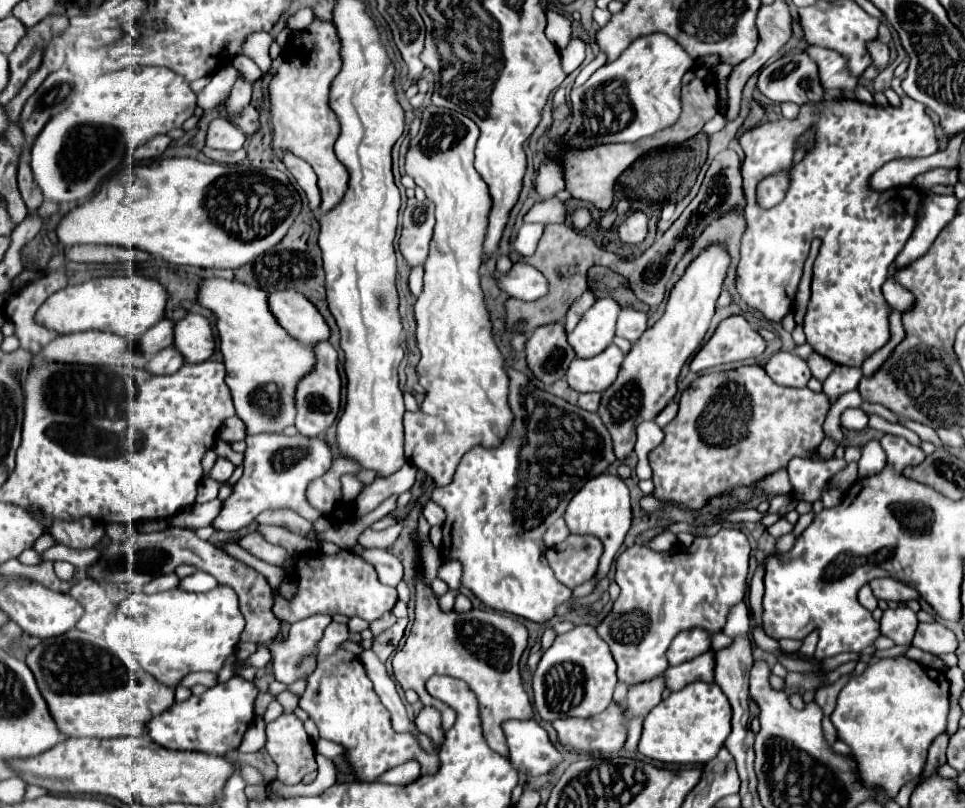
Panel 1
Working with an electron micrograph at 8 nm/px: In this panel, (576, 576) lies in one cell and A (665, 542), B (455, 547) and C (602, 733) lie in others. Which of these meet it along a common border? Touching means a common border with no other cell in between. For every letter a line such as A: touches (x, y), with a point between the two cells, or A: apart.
A: apart
B: touches (554, 573)
C: apart

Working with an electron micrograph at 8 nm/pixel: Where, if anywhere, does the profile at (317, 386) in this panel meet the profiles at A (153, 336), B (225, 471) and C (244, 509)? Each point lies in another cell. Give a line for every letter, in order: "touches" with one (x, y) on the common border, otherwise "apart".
A: apart
B: apart
C: touches (309, 436)

